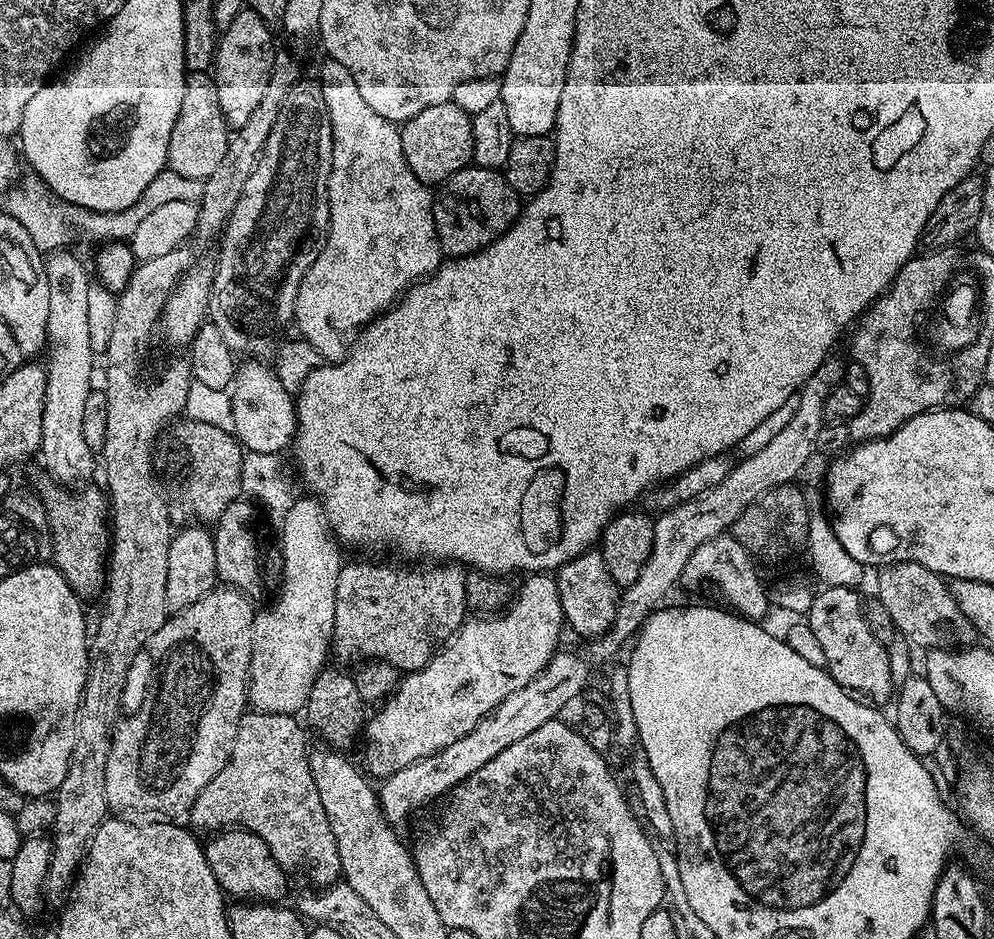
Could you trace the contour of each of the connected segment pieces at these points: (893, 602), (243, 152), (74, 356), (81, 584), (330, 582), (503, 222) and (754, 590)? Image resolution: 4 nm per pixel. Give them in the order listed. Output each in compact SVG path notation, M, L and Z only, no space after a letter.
M918 562L886 564L879 572L875 595L893 618L897 633L909 645L917 644L923 650L952 650L957 646L972 646L977 643L976 627L968 621L966 614L962 614L962 610L958 610L958 602L954 602L952 589L945 577L926 570L926 566L918 566Z
M284 50L277 51L270 70L270 82L266 82L266 91L262 94L261 100L258 101L258 106L250 113L246 126L235 129L229 135L226 154L222 157L221 164L214 170L214 174L210 174L210 178L204 181L202 196L198 200L195 239L212 240L215 236L217 239L223 233L224 226L228 223L234 206L238 206L238 198L242 198L242 190L246 190L246 182L249 180L250 174L254 174L254 166L258 166L258 162L262 158L262 150L266 150L266 138L270 138L270 130L274 130L274 122L278 122L278 114L282 110L282 102L286 102L286 94L290 94L290 90L301 78L302 72L300 72L299 62L288 52L284 52Z
M70 250L54 251L45 259L46 286L50 286L50 322L46 345L46 394L42 410L42 438L38 449L44 455L44 462L53 481L64 486L76 486L88 482L92 471L97 471L98 460L94 449L86 446L82 434L82 414L86 398L94 391L92 384L92 359L94 353L90 344L87 298L90 294L90 272Z
M64 486L52 487L56 488L43 493L50 537L52 536L51 559L77 596L99 597L106 584L106 565L110 560L109 501L101 489L100 493L96 488L88 488L92 486L81 487L80 493Z
M297 498L290 507L290 512L286 514L286 520L278 529L278 552L282 557L282 584L284 580L284 588L288 591L288 600L296 607L296 616L300 620L320 620L320 624L276 624L276 612L272 608L257 611L254 618L254 626L252 627L252 653L250 654L250 674L248 675L248 704L257 712L273 712L274 714L286 714L291 716L299 713L307 705L308 695L314 686L314 678L318 678L321 668L325 667L324 660L330 656L330 645L332 643L332 619L334 618L334 602L336 601L336 587L338 586L338 574L342 567L342 559L340 560L341 545L332 534L332 526L328 519L328 515L324 512L324 506L315 498Z
M469 166L458 170L435 189L432 213L440 251L445 257L469 256L480 252L520 217L522 197L510 186L503 171Z
M731 534L715 536L710 542L702 542L694 554L690 554L690 562L686 562L686 570L682 577L683 583L692 588L700 588L709 584L731 611L741 615L746 620L763 621L763 616L770 608L770 592L764 589L760 576L756 573L757 565L741 544Z

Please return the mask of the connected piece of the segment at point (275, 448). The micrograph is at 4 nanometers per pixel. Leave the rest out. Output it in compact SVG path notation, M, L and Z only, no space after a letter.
M248 358L237 367L236 379L232 381L230 395L233 406L231 431L247 451L261 454L283 453L283 448L293 443L298 431L298 409L293 393L278 382L275 371L264 362Z

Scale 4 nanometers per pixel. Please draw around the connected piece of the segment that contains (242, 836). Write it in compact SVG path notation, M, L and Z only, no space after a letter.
M226 828L209 835L207 839L204 844L206 862L210 862L210 870L214 870L214 878L218 878L218 886L225 897L236 902L257 904L283 901L288 892L289 877L270 854L270 846L266 846L258 834L245 828Z

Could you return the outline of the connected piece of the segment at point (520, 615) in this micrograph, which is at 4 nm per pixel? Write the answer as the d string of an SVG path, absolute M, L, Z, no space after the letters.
M532 574L527 577L528 580L524 585L519 585L518 591L515 593L514 599L506 608L503 614L476 614L471 618L465 619L463 626L456 631L456 635L441 647L436 653L436 657L430 661L424 668L420 668L417 672L409 672L396 685L396 691L379 705L380 712L376 712L367 717L366 723L362 728L362 741L364 740L364 764L362 768L369 777L387 778L393 776L398 770L402 770L406 766L410 766L410 762L426 758L430 754L434 754L438 750L442 750L446 746L450 746L450 742L458 742L458 738L462 738L466 734L470 734L470 730L474 730L474 726L479 720L483 720L485 716L490 715L497 706L501 704L510 694L514 694L514 690L522 690L522 686L526 686L526 682L530 682L537 676L539 672L543 672L552 657L556 655L561 647L559 640L559 630L564 626L564 615L562 614L562 602L558 598L558 590L556 589L555 579L548 574Z

